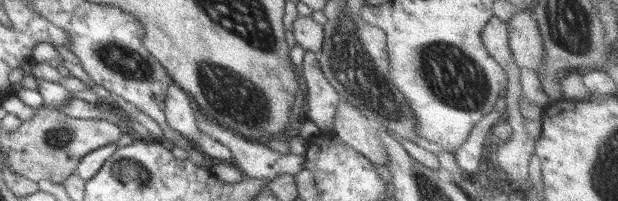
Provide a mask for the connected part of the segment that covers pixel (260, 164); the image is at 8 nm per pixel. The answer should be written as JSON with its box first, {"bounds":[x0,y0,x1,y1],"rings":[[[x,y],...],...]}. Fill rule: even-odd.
{"bounds":[194,108,307,182],"rings":[[[195,108],[194,116],[196,117],[197,127],[199,127],[203,133],[210,135],[212,139],[218,142],[224,143],[223,145],[231,150],[234,165],[243,171],[247,178],[264,179],[269,182],[279,177],[282,173],[288,173],[294,176],[307,166],[307,158],[305,158],[305,155],[283,155],[283,153],[277,153],[277,151],[269,149],[265,144],[252,142],[245,138],[243,139],[241,134],[238,134],[228,127],[223,127],[217,120],[206,115],[200,108]]]}

